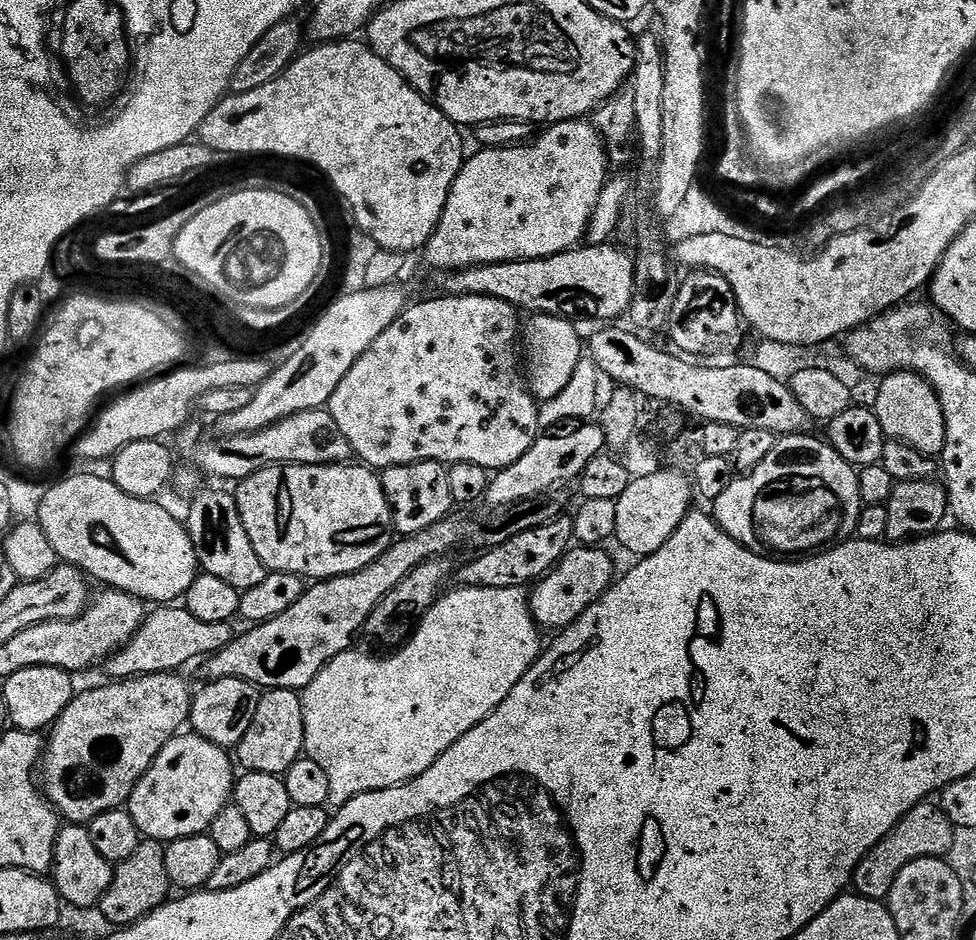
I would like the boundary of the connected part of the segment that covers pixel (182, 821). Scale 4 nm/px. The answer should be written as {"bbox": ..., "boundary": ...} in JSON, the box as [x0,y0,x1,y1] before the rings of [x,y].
{"bbox":[126,734,233,842],"boundary":[[[178,734],[170,742],[166,742],[166,746],[162,746],[158,758],[154,758],[151,770],[140,779],[138,786],[134,786],[132,797],[127,802],[126,811],[131,814],[141,837],[167,842],[187,836],[203,836],[211,829],[214,818],[218,818],[218,814],[222,814],[222,810],[229,807],[233,799],[233,757],[206,738],[195,734],[184,735]]]}

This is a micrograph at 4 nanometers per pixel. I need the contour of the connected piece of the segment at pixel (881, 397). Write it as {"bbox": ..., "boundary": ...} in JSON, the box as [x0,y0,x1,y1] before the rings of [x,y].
{"bbox":[874,372,946,458],"boundary":[[[889,372],[879,381],[880,389],[876,392],[876,404],[874,411],[878,422],[882,422],[882,430],[888,440],[897,440],[914,450],[918,450],[923,456],[940,458],[944,455],[946,446],[946,418],[942,414],[942,402],[938,402],[938,394],[920,376],[910,372]]]}

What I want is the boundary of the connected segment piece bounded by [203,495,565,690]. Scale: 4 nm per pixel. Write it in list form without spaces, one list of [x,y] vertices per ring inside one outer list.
[[[551,495],[535,500],[527,500],[521,504],[513,504],[507,510],[496,510],[484,521],[459,520],[456,514],[448,515],[442,522],[430,526],[422,534],[393,539],[387,550],[370,566],[358,570],[349,576],[336,576],[333,580],[322,580],[313,583],[304,591],[302,598],[286,610],[286,614],[278,614],[278,618],[268,620],[264,624],[249,627],[249,632],[237,635],[222,650],[207,657],[203,661],[204,672],[209,681],[222,678],[238,678],[256,685],[261,690],[269,688],[291,688],[303,690],[314,682],[314,678],[338,654],[349,651],[356,640],[356,635],[364,632],[370,614],[422,562],[447,557],[448,552],[460,548],[464,543],[473,544],[476,550],[487,550],[506,542],[514,534],[522,530],[530,530],[534,526],[542,526],[556,519],[565,511],[560,500],[552,500]]]

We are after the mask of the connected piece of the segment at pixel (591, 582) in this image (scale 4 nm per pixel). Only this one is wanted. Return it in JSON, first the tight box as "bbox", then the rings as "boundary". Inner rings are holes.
{"bbox":[528,546,618,629],"boundary":[[[600,546],[573,547],[548,571],[547,576],[536,581],[528,597],[528,608],[541,629],[569,628],[595,600],[602,598],[607,588],[612,587],[618,571],[615,562],[604,551]]]}

